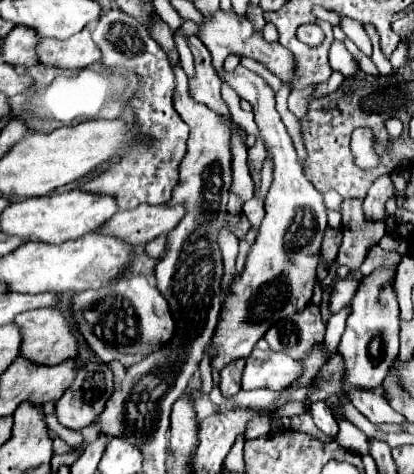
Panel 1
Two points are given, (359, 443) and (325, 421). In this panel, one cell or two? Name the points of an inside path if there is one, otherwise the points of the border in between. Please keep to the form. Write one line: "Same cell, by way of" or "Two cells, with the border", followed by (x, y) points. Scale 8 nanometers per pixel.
Two cells, with the border (335, 440), (335, 438), (339, 434), (338, 417)

